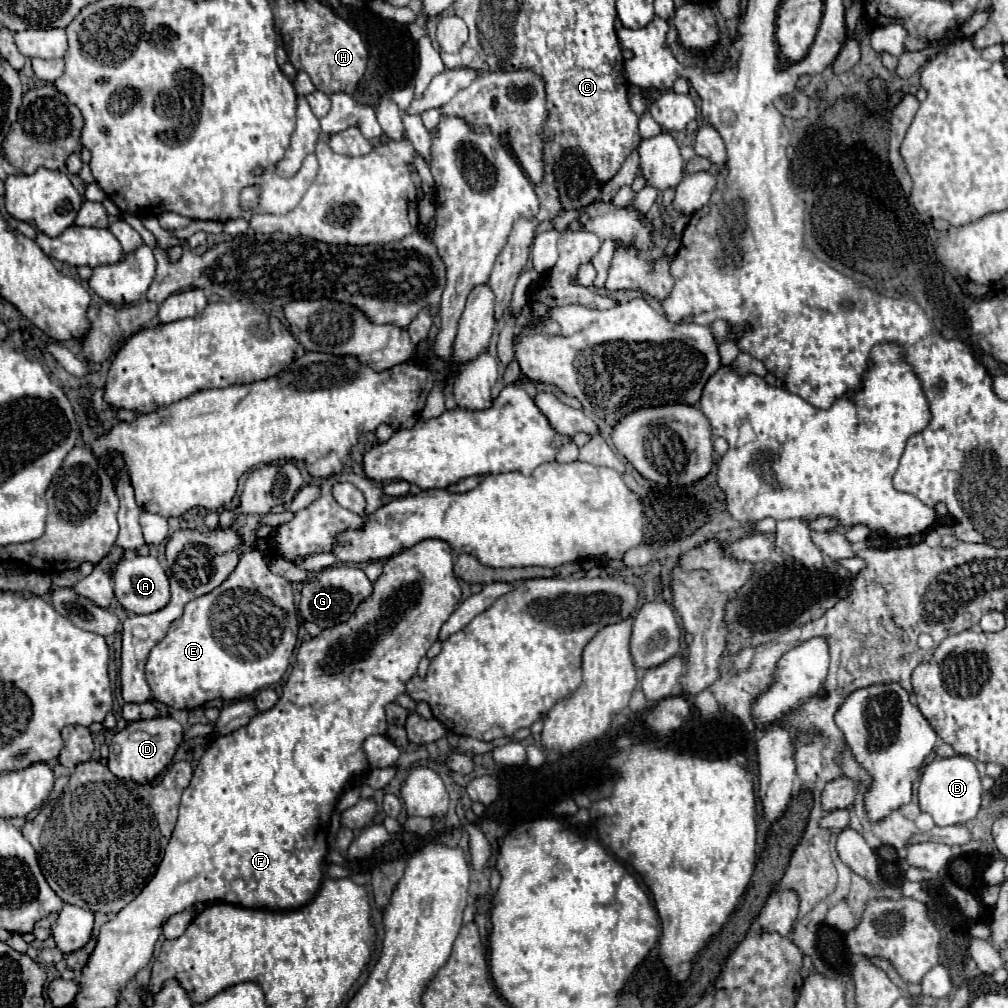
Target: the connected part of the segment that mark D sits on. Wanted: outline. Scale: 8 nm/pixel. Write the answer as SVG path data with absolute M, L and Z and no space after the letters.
M158 716L152 720L130 722L124 730L116 732L108 744L108 768L114 776L122 780L132 780L136 784L150 784L174 758L182 744L182 726L170 716Z

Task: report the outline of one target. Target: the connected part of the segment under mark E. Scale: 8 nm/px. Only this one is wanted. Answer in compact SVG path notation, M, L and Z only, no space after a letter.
M244 552L240 556L240 564L234 568L232 576L220 584L220 588L190 600L184 606L184 614L170 624L166 636L148 654L146 678L158 702L180 710L190 710L216 698L228 702L244 700L258 690L276 684L284 676L296 646L296 634L298 618L290 582L268 570L262 552Z

